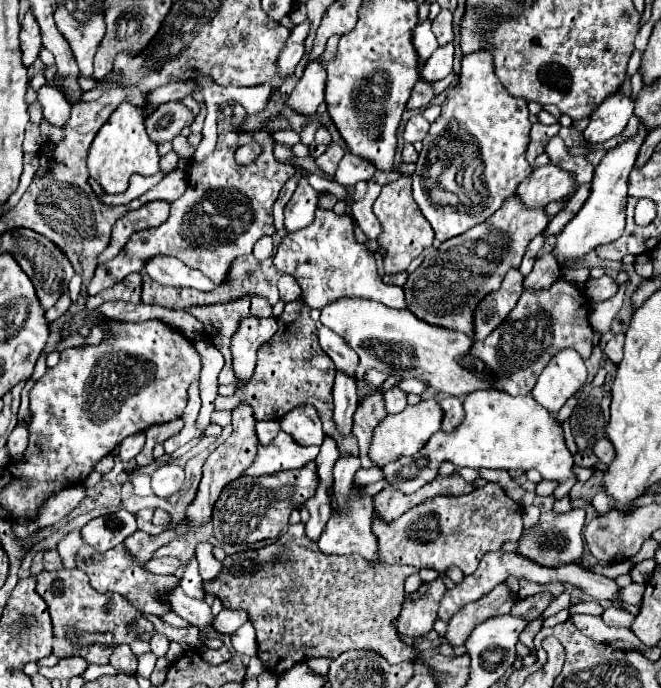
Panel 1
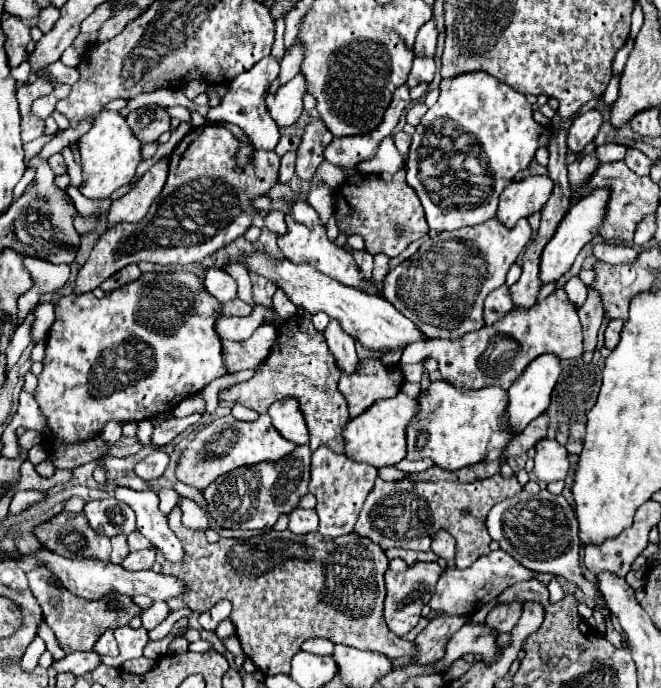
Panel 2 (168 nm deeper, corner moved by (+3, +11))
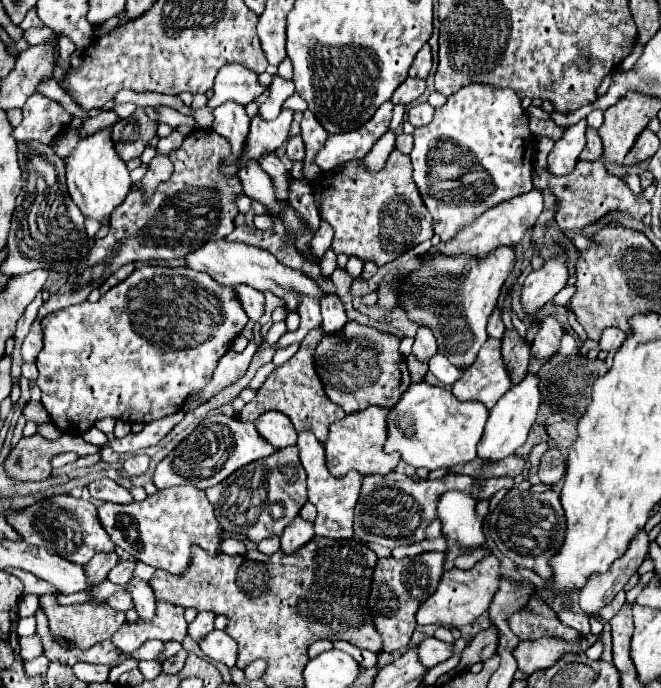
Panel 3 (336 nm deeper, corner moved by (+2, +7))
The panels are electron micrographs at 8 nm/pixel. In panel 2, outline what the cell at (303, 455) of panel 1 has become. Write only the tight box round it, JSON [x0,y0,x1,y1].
[176,414,296,490]

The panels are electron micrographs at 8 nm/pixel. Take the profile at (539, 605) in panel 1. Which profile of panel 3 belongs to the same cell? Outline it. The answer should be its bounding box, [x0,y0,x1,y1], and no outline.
[457,626,499,672]

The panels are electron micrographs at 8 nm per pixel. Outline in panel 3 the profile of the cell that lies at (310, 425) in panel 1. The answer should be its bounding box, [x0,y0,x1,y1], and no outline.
[255,410,297,448]

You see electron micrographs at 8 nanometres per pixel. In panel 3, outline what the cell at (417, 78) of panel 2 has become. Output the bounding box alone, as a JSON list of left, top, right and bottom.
[393,78,425,104]

